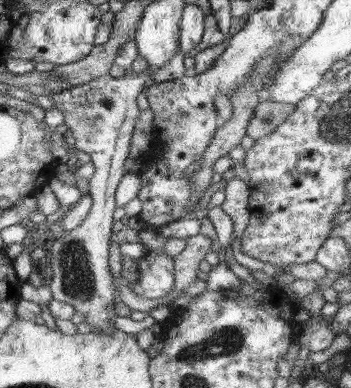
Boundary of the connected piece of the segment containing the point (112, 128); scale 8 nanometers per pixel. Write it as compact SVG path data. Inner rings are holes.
M148 69L145 74L131 73L123 77L113 77L105 74L96 77L87 83L79 84L66 90L52 92L47 86L42 85L24 85L24 89L35 95L45 95L54 106L60 109L65 116L65 125L73 131L75 138L75 148L82 154L89 154L91 163L94 166L94 174L89 178L89 194L92 199L90 214L85 218L85 222L75 230L67 232L67 235L61 239L55 239L51 243L48 252L51 253L51 263L47 263L51 267L53 275L51 275L51 283L48 283L53 294L53 300L67 303L73 308L77 314L81 314L87 325L93 325L93 333L111 333L116 330L116 325L111 319L116 315L113 309L115 306L115 283L112 277L108 260L109 245L111 243L111 233L113 229L113 212L116 209L115 194L119 182L124 176L124 167L127 156L129 155L129 147L133 129L138 121L141 109L137 106L137 97L148 84L151 84L151 74L155 69Z

